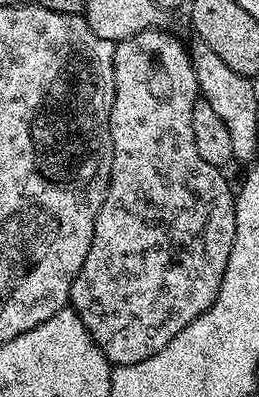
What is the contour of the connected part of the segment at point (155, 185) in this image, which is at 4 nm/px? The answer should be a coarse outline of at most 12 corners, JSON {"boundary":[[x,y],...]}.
{"boundary":[[185,43],[114,46],[112,170],[69,307],[111,365],[216,302],[235,189]]}

